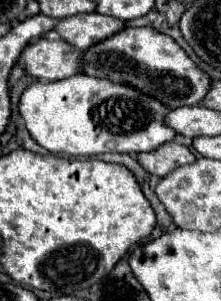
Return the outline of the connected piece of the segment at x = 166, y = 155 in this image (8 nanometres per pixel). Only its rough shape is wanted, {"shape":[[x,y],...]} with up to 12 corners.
{"shape":[[168,142],[138,154],[150,174],[164,178],[196,162],[184,144]]}

